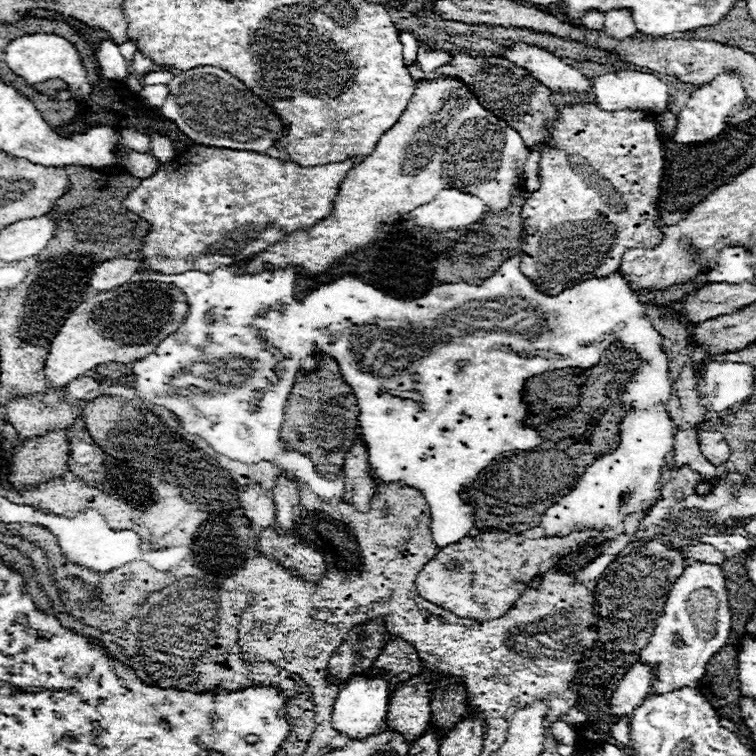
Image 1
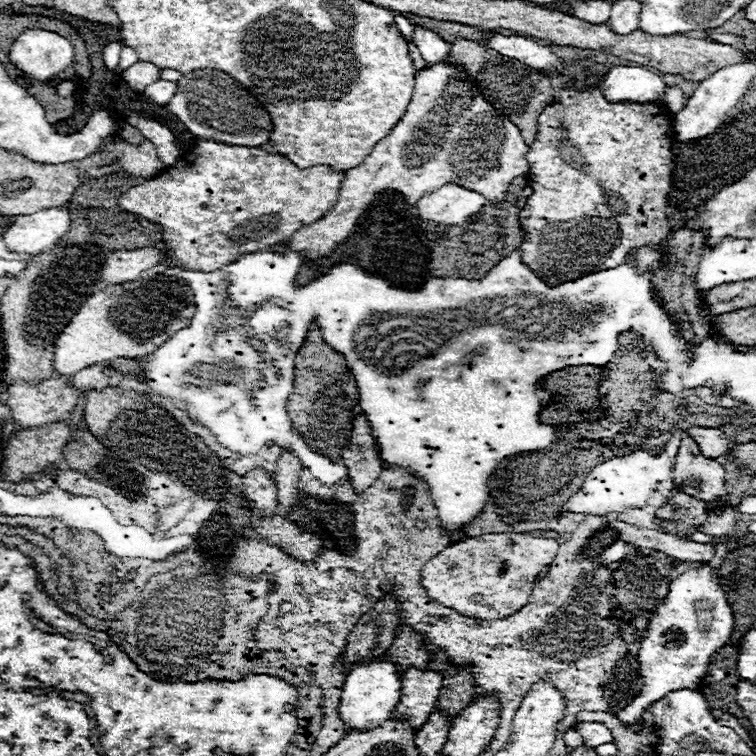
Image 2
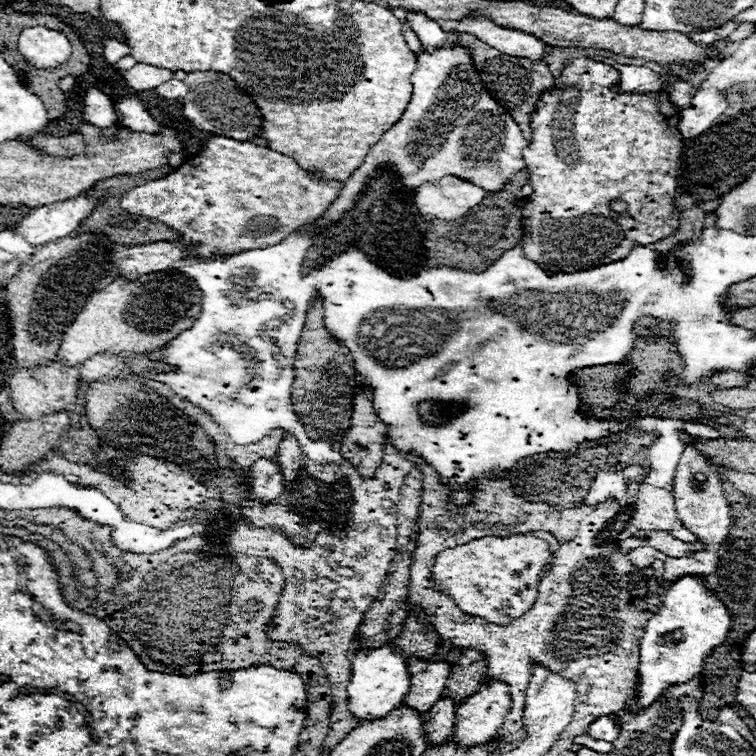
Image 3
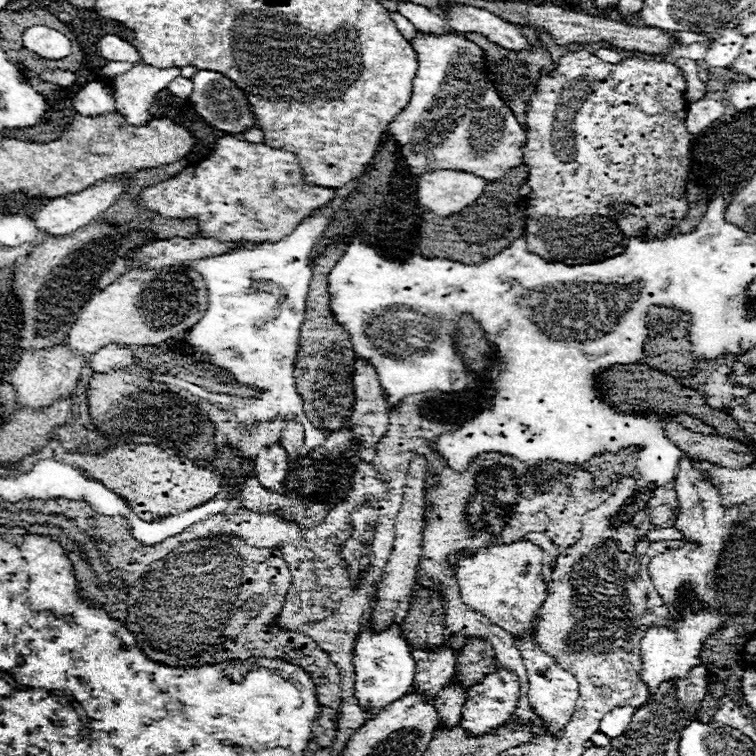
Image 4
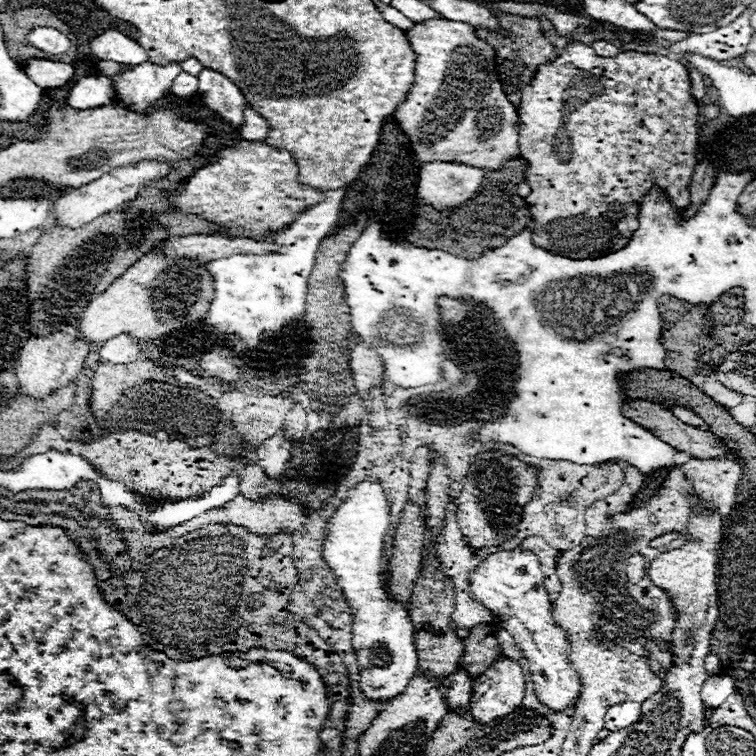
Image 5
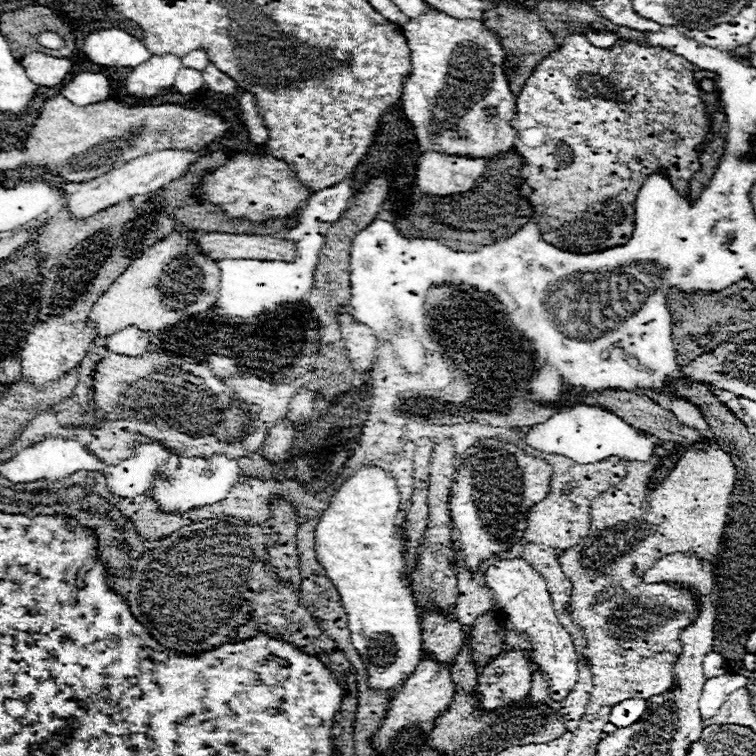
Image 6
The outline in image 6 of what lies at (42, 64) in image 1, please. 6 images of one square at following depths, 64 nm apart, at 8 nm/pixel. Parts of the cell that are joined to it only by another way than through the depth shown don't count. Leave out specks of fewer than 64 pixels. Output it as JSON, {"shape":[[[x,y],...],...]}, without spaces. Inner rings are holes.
{"shape":[[[42,32],[36,36],[36,40],[44,46],[44,48],[50,48],[50,50],[60,50],[64,48],[64,38],[56,32]]]}

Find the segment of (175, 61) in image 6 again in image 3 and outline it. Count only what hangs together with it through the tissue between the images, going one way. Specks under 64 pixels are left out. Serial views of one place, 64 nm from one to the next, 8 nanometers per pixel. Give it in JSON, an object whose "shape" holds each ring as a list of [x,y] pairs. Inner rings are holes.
{"shape":[[[136,64],[130,70],[126,70],[122,76],[130,88],[150,90],[150,88],[160,86],[162,82],[168,82],[172,78],[172,72],[164,70],[164,68],[150,66],[150,64]],[[118,102],[116,114],[124,126],[136,132],[160,132],[160,124],[146,112],[144,102]]]}

